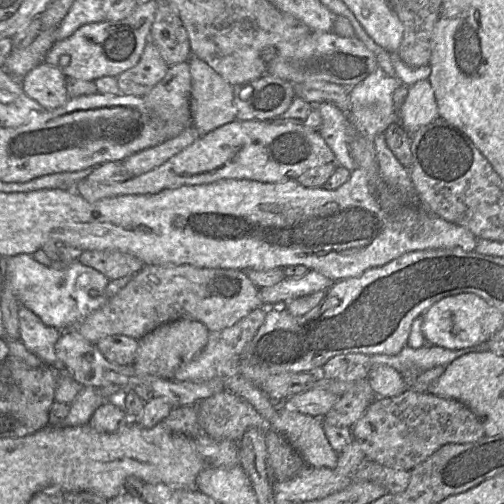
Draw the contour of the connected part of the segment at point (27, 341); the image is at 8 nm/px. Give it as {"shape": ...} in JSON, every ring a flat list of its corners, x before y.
{"shape":[[20,305,18,316,19,339,25,347,37,355,44,364,67,374,55,351,55,344,62,331,45,325,35,313,25,306]]}

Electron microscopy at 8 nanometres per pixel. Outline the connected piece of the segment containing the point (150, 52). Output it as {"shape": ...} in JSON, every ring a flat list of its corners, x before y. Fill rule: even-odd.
{"shape":[[149,41,138,63,117,77,120,93,145,96,165,77,168,69,158,49]]}

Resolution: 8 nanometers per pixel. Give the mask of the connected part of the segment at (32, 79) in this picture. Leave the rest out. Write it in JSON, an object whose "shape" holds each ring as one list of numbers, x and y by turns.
{"shape":[[42,62,21,80,25,94,45,110,64,106,70,99,66,90,66,76,57,66]]}

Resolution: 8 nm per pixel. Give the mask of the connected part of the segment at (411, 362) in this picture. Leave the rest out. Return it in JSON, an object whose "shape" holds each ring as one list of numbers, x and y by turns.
{"shape":[[489,343,463,348,447,349,433,344,425,344,420,348,412,348,406,345,399,354,386,355,375,354,371,356,371,365,387,365,399,372,409,386,414,385,417,378,425,371,436,366,448,366,457,358,472,352,483,352,489,350]]}

